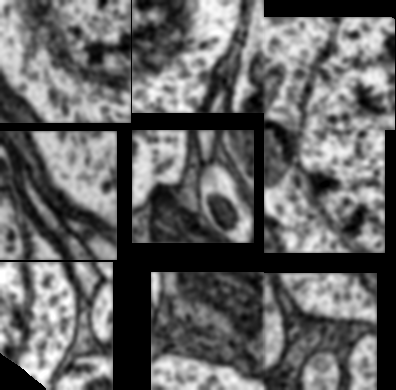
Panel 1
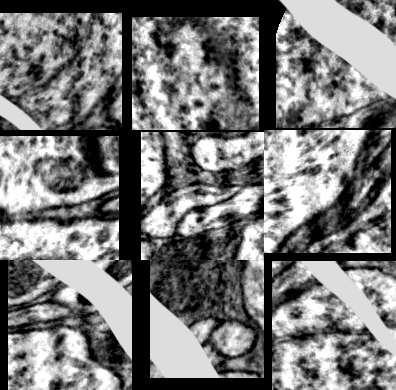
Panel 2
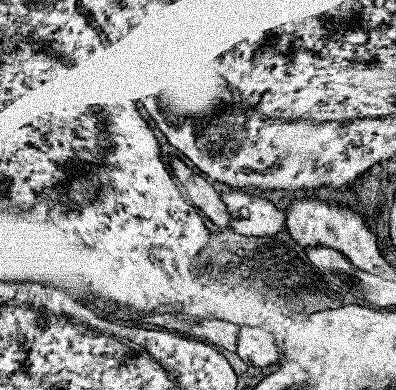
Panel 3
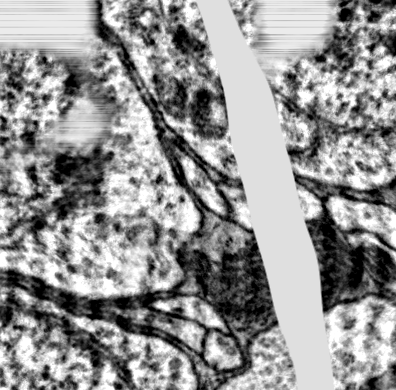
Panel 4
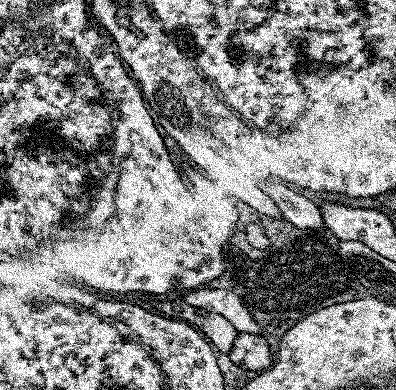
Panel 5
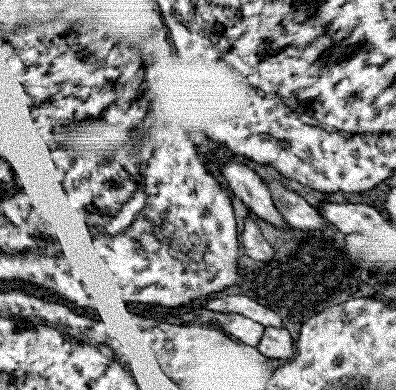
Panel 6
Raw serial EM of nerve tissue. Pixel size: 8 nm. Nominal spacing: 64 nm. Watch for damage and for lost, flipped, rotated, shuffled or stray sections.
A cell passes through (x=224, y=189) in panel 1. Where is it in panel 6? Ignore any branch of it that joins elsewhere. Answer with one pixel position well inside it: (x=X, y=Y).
(x=295, y=210)

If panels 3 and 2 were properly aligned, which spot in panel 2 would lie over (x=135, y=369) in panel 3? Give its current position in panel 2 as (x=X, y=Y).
(x=292, y=358)

